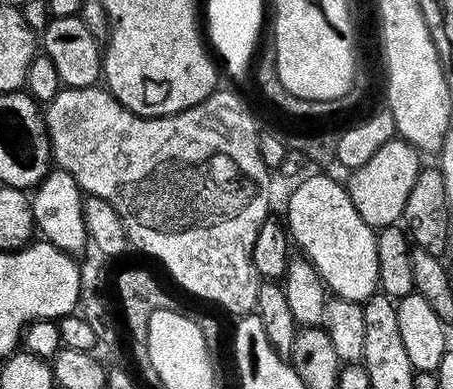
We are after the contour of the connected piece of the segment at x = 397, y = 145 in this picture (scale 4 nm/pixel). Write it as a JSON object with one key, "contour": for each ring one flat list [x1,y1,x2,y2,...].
{"contour":[[395,138,386,141,366,165,355,168,346,179,348,196,354,201,354,209,374,229,383,229,401,222,406,205,406,197,410,197,410,189,414,189,414,181,418,181,418,173,422,166,421,152,411,147,405,139]]}

